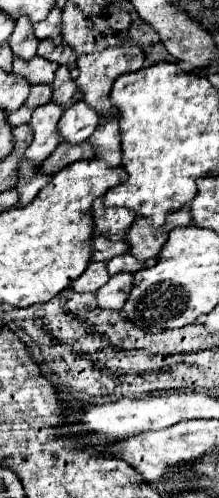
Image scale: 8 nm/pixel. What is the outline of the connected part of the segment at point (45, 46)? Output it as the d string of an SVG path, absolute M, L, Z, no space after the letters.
M42 41L38 47L38 55L48 59L48 61L56 61L58 63L58 45L52 45L50 41Z

